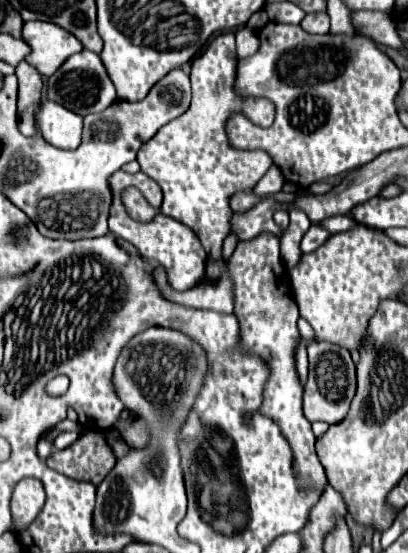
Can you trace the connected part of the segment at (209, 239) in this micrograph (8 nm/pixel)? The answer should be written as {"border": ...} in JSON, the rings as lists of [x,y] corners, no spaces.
{"border":[[[219,34],[207,50],[191,62],[191,106],[173,124],[165,124],[143,148],[137,152],[141,172],[153,178],[163,190],[163,206],[159,212],[187,224],[201,240],[209,258],[221,258],[221,244],[229,234],[229,196],[233,192],[253,190],[259,178],[271,168],[271,158],[265,152],[247,152],[231,148],[225,136],[225,122],[229,114],[243,112],[257,126],[271,126],[275,108],[269,100],[241,98],[233,92],[237,68],[235,34]]]}

